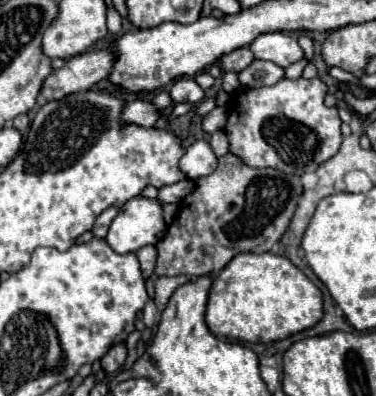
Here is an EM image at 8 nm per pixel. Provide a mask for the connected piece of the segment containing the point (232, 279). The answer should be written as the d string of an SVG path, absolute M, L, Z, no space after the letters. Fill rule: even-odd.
M240 253L210 287L206 325L218 337L272 343L314 327L322 315L322 291L290 259L274 253Z

